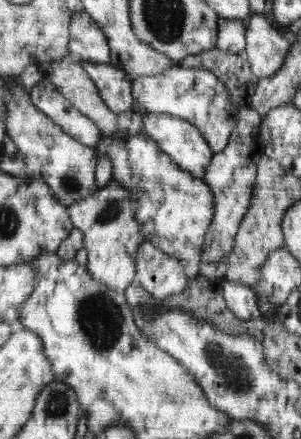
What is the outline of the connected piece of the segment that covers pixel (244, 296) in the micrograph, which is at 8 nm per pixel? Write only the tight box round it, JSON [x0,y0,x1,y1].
[221,277,262,321]

